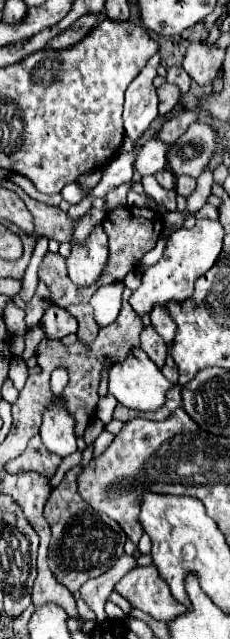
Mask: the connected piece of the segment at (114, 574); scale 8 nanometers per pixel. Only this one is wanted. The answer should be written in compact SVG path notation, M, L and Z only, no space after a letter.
M123 555L123 559L119 559L109 571L105 571L105 575L99 575L95 579L89 579L83 587L81 587L81 599L87 603L89 609L93 609L96 615L97 623L107 621L108 617L104 610L105 601L109 597L109 593L113 591L113 585L135 567L135 557L131 555Z

